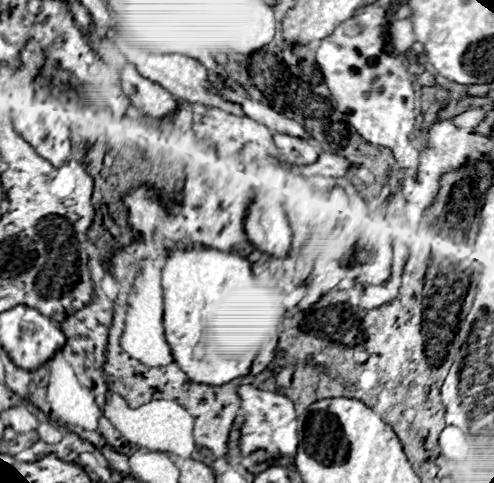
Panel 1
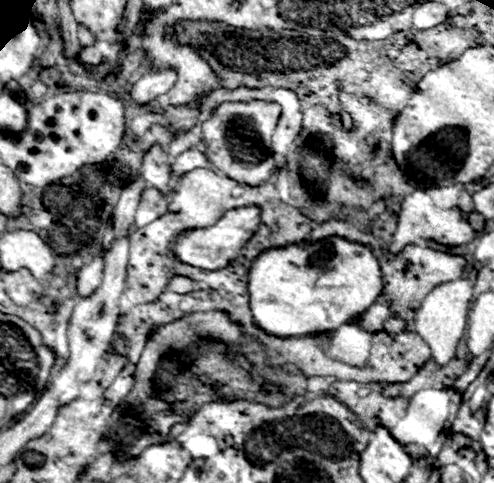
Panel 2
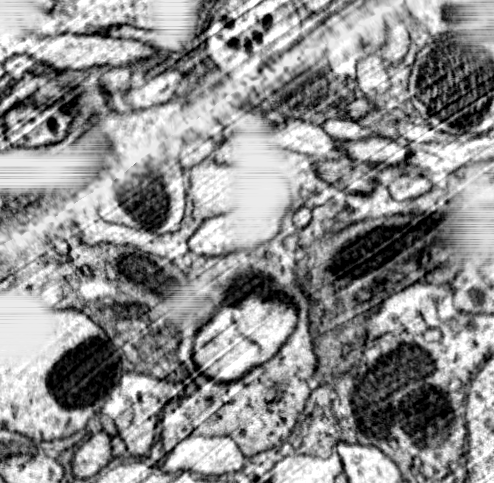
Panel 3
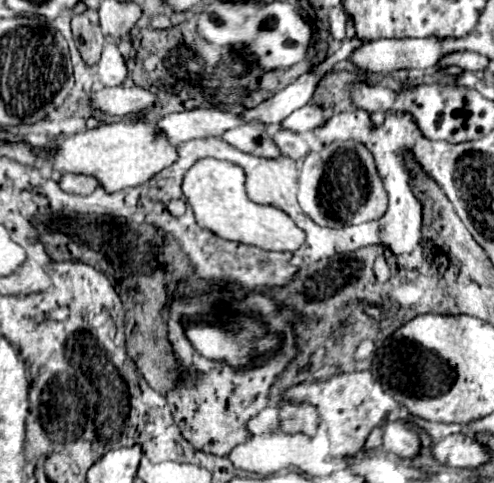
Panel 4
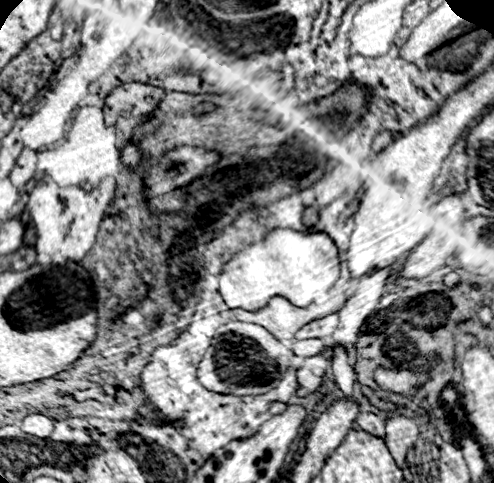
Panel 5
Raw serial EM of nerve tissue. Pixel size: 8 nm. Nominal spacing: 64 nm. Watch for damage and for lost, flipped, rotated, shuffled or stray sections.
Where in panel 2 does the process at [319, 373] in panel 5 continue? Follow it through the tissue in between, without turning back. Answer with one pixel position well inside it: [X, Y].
[156, 168]

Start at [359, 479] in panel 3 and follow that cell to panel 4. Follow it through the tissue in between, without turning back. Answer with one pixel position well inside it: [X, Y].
[115, 473]

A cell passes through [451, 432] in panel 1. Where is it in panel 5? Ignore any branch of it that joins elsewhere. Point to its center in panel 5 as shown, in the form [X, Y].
[37, 424]

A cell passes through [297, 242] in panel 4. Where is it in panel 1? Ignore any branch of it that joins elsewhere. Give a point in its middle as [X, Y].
[265, 227]

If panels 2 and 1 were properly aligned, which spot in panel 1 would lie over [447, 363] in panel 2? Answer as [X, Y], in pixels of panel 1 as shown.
[123, 429]

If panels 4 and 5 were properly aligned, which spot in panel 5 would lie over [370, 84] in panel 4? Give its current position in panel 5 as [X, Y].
[309, 417]

